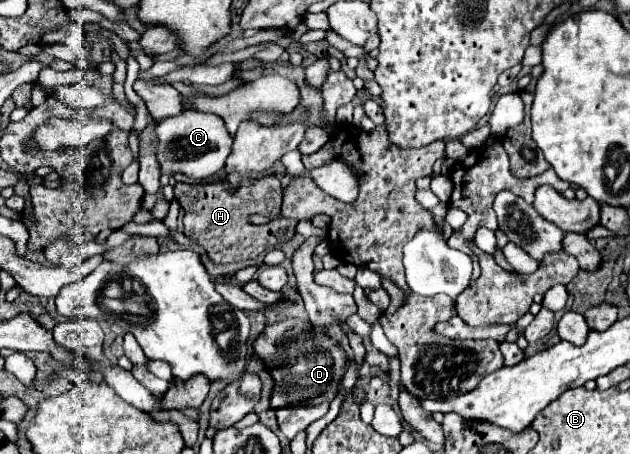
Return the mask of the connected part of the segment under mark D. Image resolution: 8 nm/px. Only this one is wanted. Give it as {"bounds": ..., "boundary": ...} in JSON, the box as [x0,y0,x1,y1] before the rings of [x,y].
{"bounds":[252,318,350,410],"boundary":[[[284,318],[268,324],[252,342],[252,356],[260,358],[264,368],[274,378],[270,396],[270,406],[274,410],[284,406],[300,406],[316,396],[324,396],[332,402],[344,378],[346,364],[350,362],[338,340],[324,332],[316,332],[316,328],[304,318]]]}

